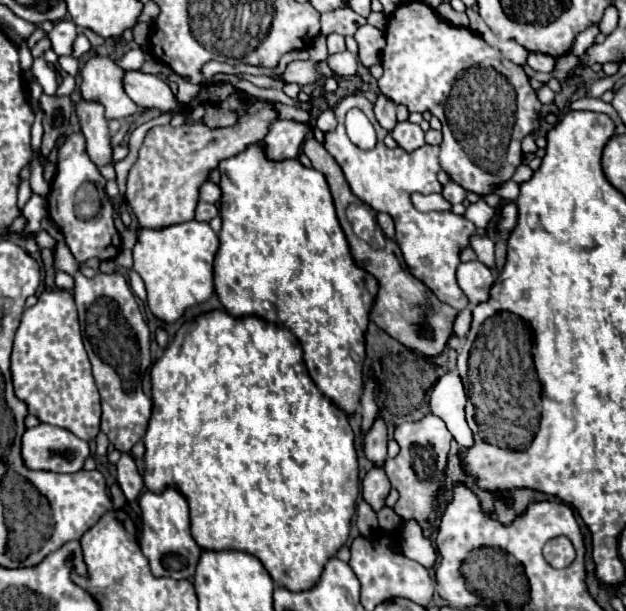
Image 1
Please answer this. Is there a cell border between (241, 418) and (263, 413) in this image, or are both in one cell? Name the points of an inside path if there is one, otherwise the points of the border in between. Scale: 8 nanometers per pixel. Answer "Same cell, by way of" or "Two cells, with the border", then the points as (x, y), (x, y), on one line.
Same cell, by way of (248, 420)

